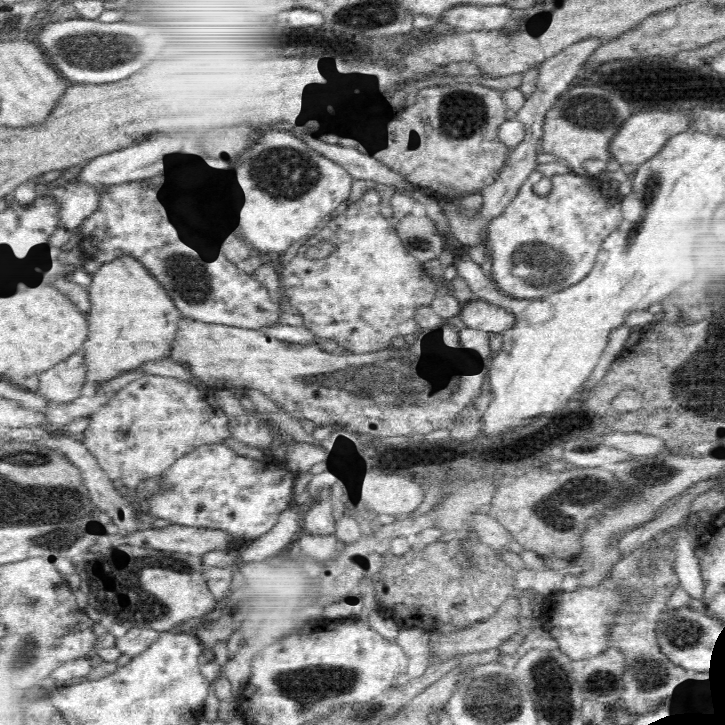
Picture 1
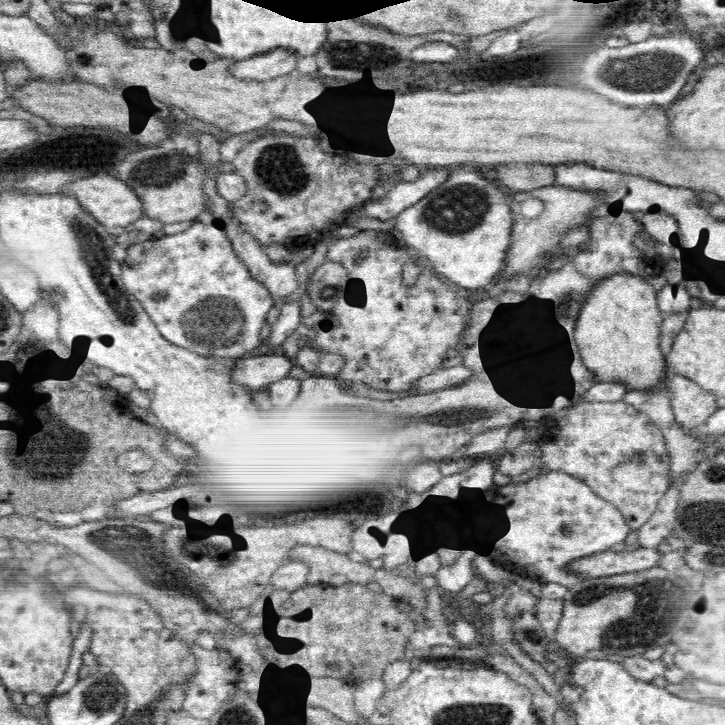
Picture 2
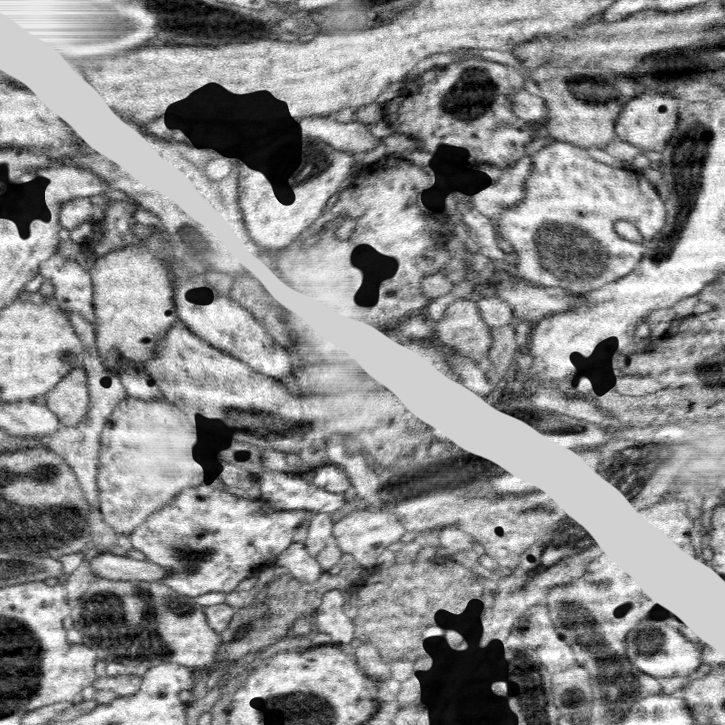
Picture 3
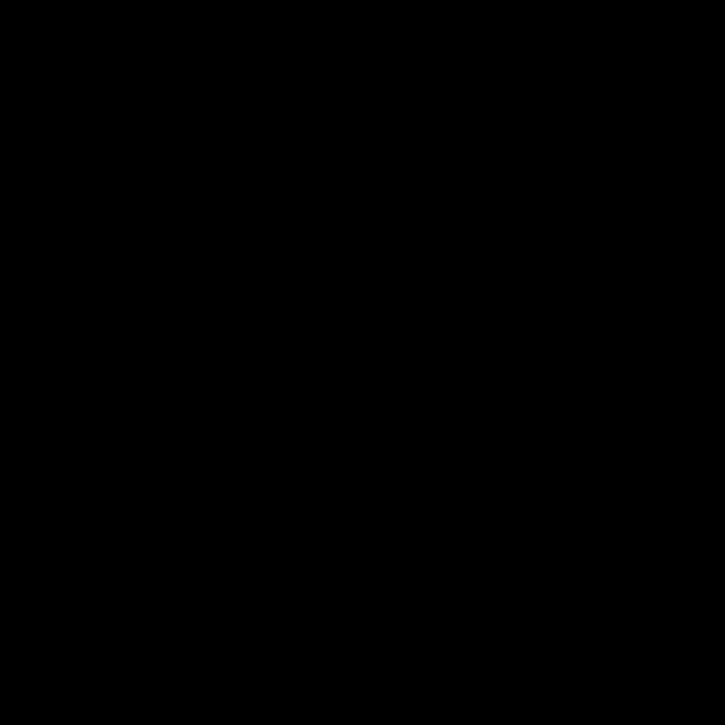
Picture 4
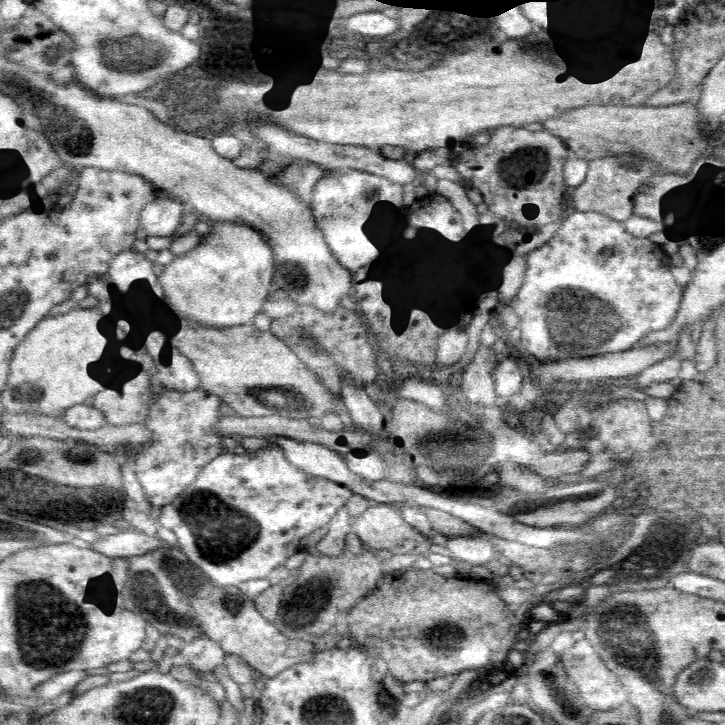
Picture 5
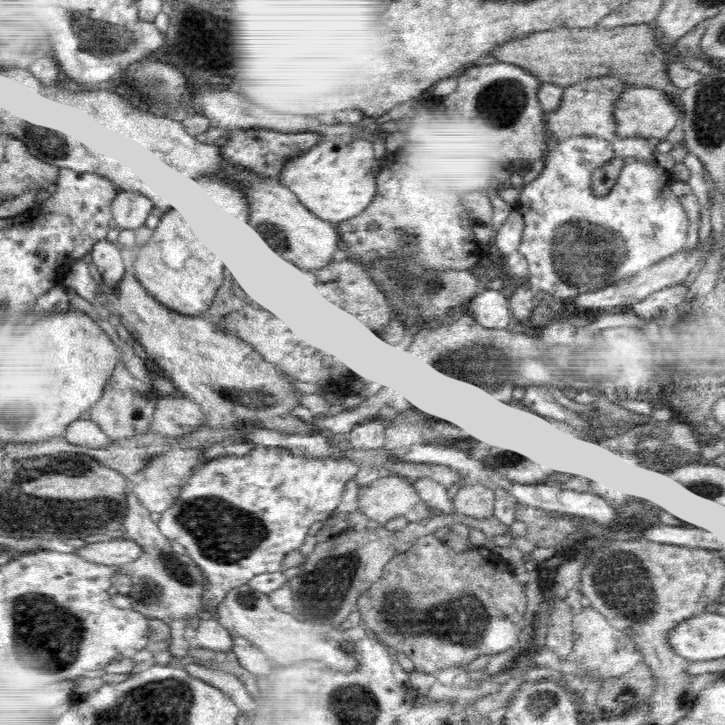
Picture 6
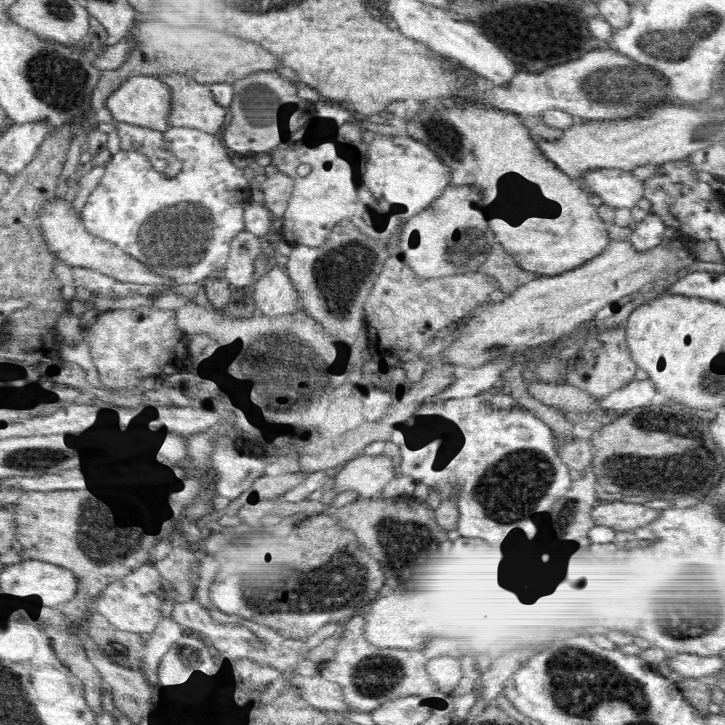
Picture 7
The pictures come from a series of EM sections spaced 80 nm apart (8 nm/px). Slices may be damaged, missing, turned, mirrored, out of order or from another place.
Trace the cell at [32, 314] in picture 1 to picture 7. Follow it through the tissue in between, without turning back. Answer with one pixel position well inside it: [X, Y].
[695, 352]

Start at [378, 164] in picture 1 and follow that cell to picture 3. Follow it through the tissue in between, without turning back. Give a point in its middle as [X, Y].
[350, 137]

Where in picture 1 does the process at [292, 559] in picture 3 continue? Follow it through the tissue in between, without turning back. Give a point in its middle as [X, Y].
[321, 549]

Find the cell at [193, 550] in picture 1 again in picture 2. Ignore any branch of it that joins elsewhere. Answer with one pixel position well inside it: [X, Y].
[644, 560]

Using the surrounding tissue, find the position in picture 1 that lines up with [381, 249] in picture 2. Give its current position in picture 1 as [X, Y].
[365, 207]

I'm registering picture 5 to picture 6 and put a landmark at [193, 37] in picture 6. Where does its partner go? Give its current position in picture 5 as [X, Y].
[225, 49]

